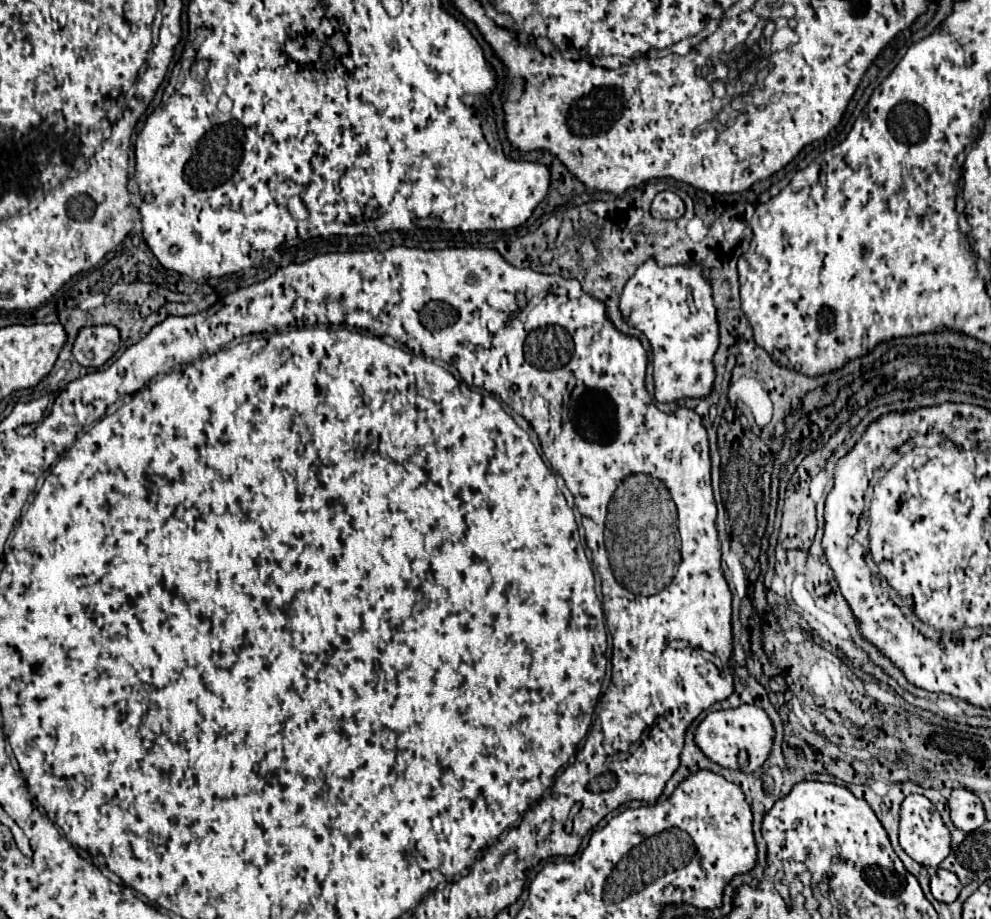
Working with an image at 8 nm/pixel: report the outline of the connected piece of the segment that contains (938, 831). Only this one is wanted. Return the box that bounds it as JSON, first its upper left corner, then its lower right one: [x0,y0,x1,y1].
[900,795,950,865]

